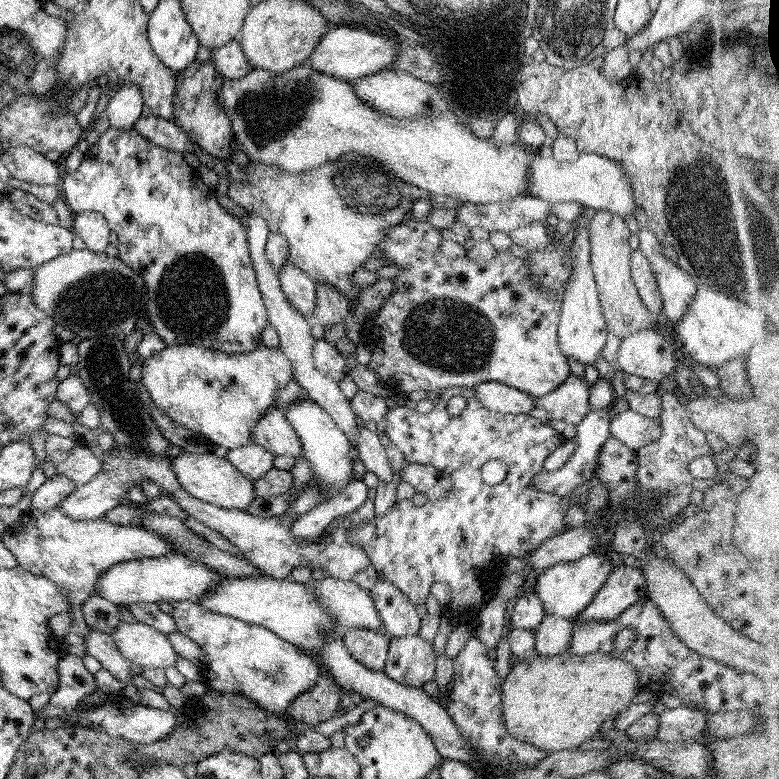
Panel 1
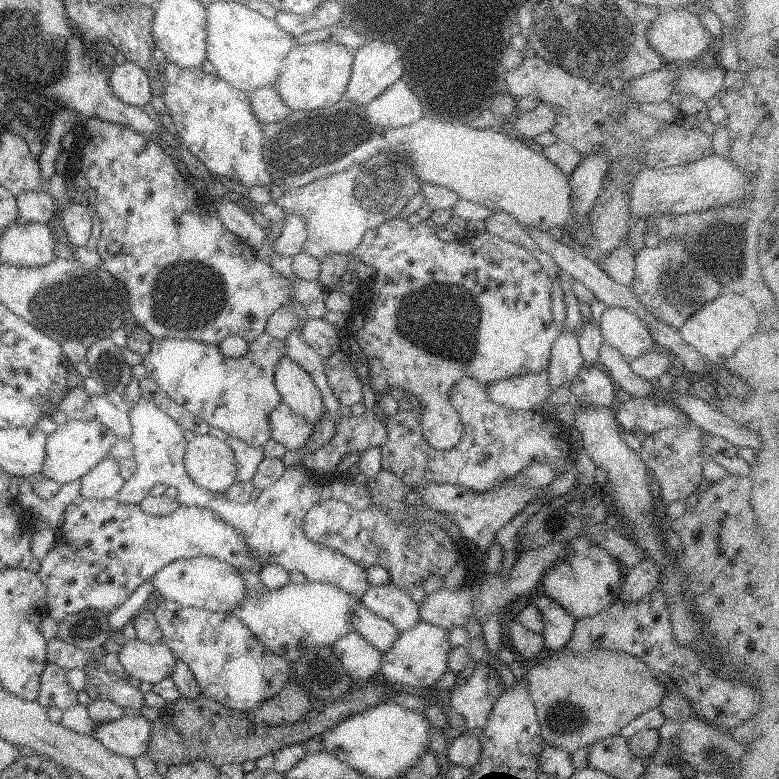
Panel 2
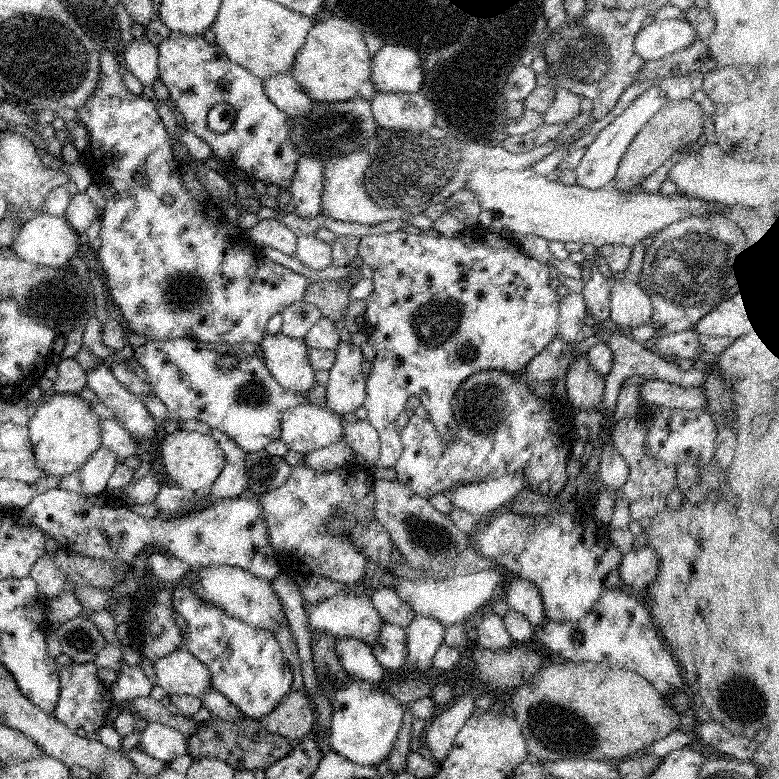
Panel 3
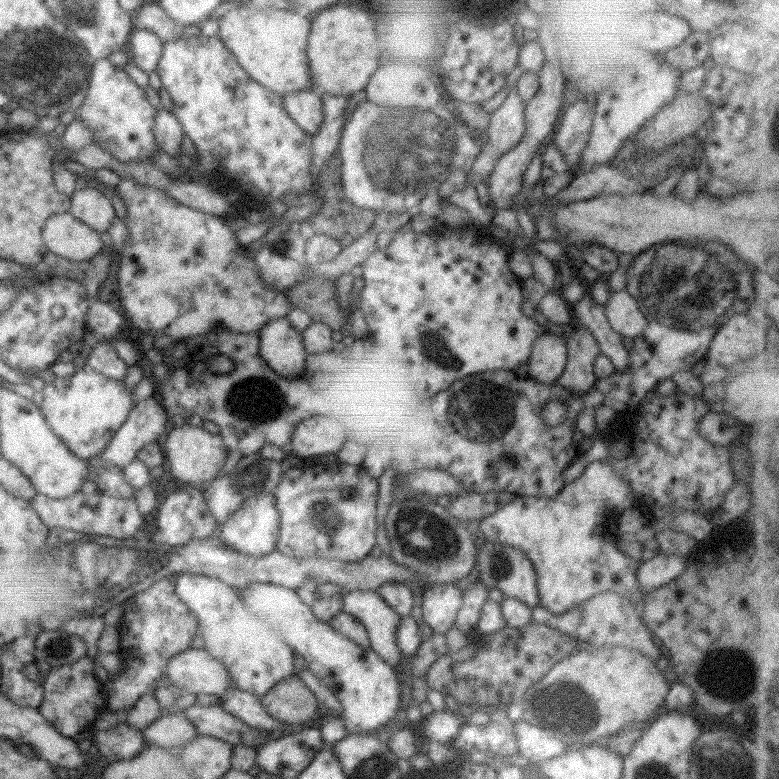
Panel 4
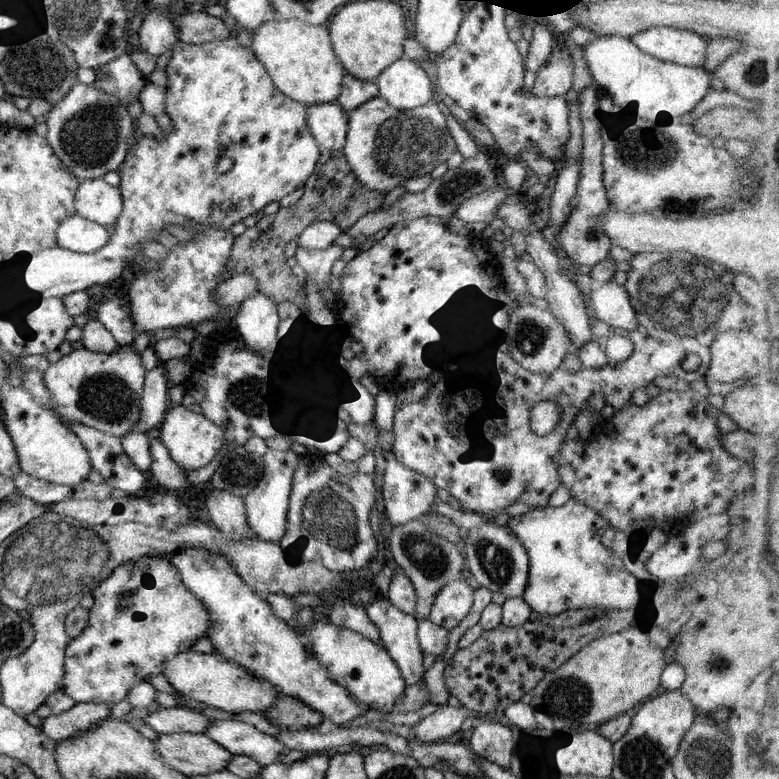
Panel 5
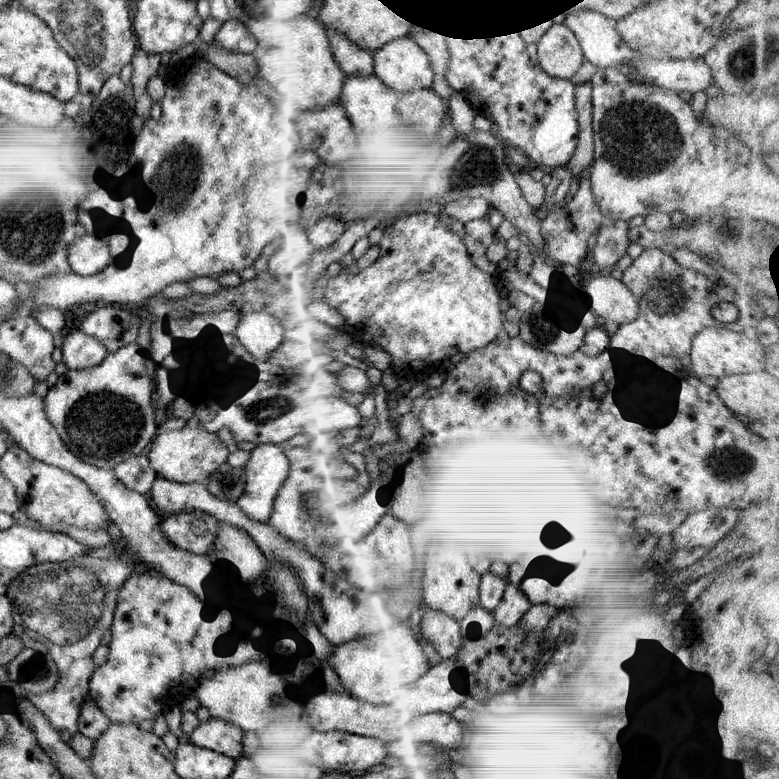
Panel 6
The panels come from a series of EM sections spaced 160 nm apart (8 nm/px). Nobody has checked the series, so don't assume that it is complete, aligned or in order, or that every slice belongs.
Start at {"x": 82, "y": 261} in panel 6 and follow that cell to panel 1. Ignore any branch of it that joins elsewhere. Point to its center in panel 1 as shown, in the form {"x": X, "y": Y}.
{"x": 16, "y": 242}

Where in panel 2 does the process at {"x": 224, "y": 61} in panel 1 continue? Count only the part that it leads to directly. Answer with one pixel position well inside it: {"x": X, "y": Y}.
{"x": 265, "y": 103}

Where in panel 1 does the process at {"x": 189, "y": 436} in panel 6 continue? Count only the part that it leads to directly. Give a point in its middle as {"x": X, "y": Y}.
{"x": 208, "y": 477}

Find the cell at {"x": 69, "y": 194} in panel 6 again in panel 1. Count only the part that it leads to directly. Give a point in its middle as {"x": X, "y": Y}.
{"x": 27, "y": 165}

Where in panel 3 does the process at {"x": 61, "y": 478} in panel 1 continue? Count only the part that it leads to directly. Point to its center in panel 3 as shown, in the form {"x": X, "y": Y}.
{"x": 96, "y": 472}

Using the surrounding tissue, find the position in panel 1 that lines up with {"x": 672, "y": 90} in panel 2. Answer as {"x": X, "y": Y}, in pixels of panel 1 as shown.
{"x": 631, "y": 68}

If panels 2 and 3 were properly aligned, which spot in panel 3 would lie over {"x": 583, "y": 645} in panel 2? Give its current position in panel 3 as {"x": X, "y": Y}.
{"x": 572, "y": 655}

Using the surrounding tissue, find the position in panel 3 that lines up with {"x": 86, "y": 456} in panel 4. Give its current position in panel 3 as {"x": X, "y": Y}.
{"x": 75, "y": 464}

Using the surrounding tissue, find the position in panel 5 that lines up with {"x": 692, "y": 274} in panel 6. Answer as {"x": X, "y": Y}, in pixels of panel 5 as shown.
{"x": 709, "y": 279}

